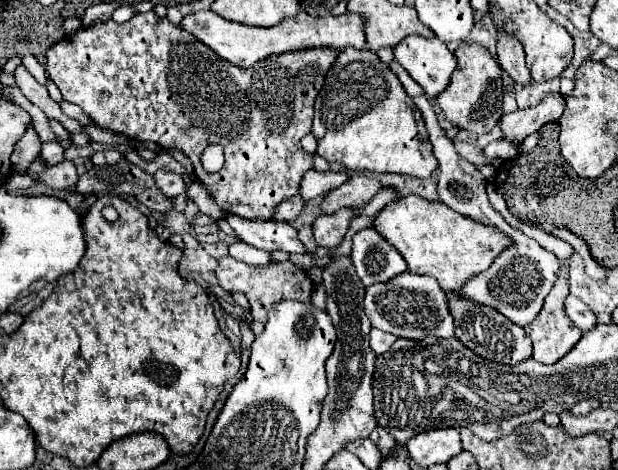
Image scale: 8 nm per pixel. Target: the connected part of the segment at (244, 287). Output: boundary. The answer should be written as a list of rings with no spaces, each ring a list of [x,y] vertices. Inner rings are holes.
[[[226,256],[218,260],[218,268],[216,268],[216,278],[218,284],[228,290],[240,290],[246,294],[248,302],[250,302],[250,314],[252,314],[252,324],[250,330],[258,336],[264,330],[266,324],[266,312],[274,302],[280,300],[310,300],[312,296],[312,282],[302,282],[302,280],[310,280],[300,268],[296,268],[292,262],[272,262],[268,266],[248,266],[242,262],[236,262],[234,258]]]

